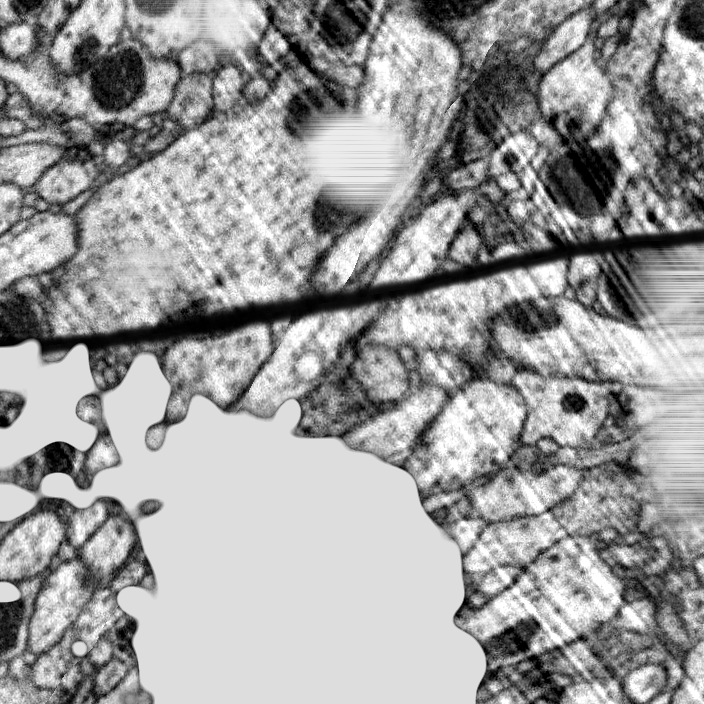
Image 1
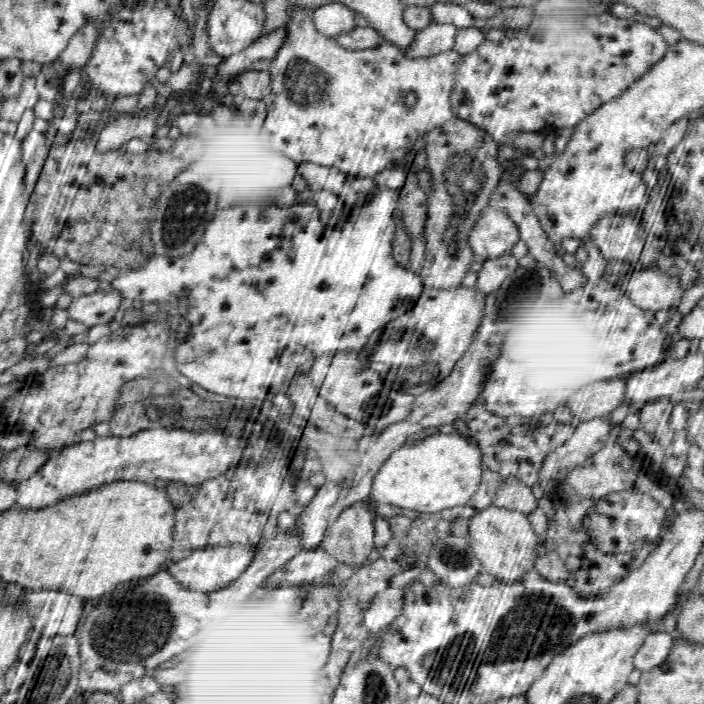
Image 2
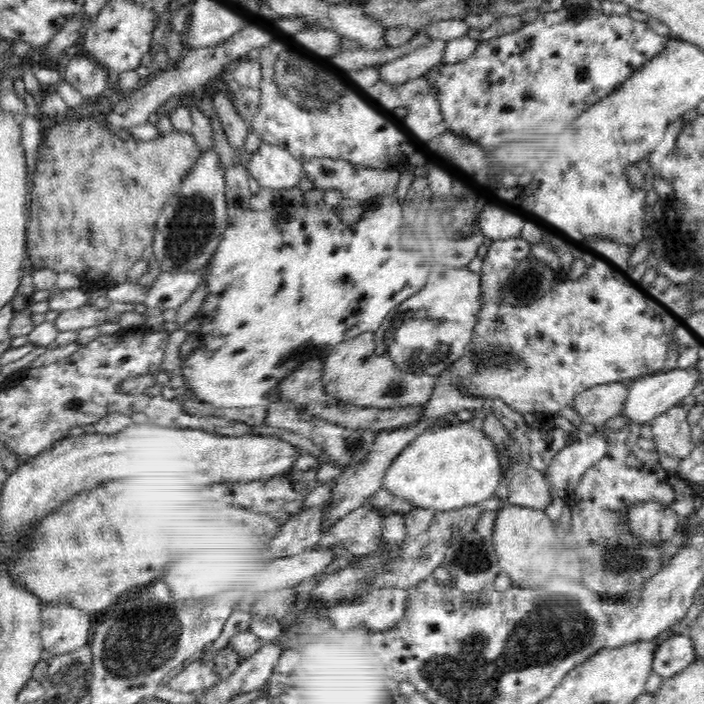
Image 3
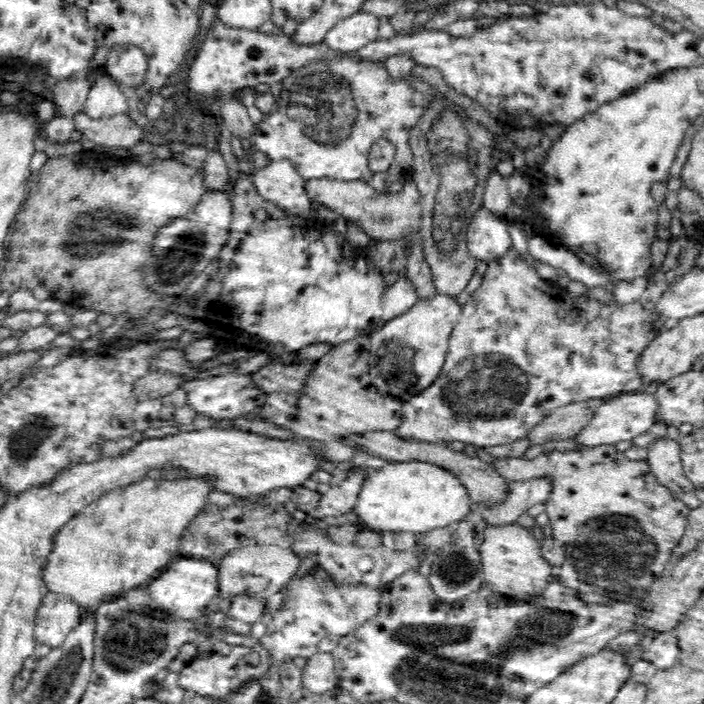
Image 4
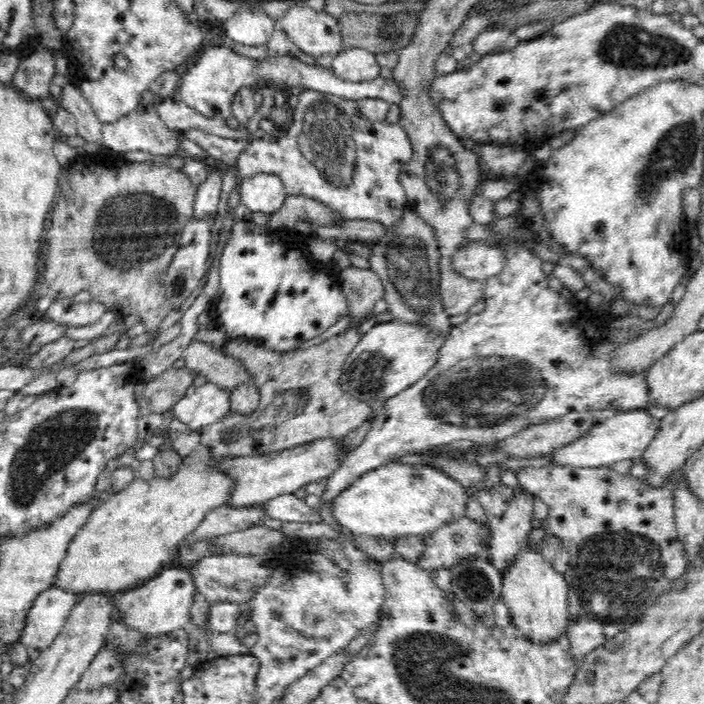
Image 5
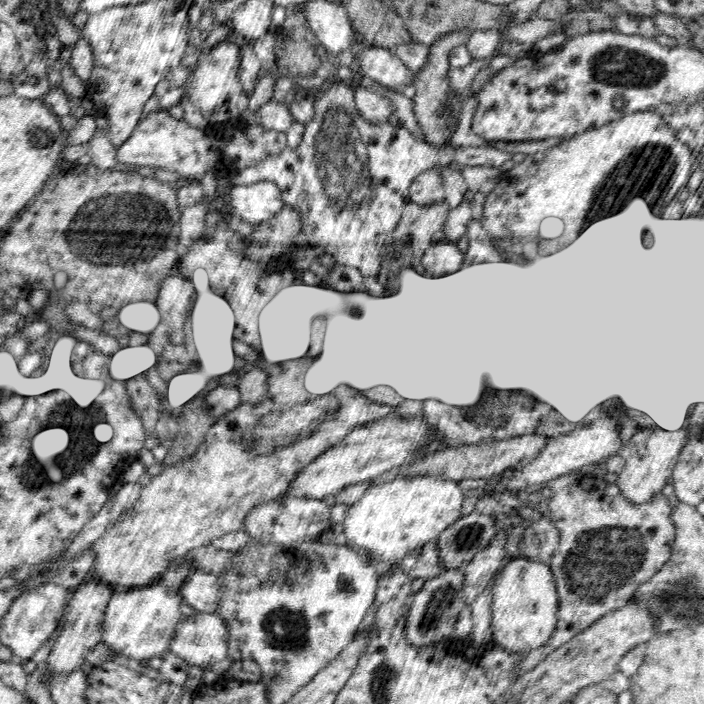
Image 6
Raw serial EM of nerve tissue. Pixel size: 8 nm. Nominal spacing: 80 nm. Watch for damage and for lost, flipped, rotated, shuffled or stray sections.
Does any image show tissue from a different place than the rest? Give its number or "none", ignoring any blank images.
1

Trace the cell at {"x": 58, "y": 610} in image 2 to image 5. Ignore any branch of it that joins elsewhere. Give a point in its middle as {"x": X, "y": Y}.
{"x": 46, "y": 619}

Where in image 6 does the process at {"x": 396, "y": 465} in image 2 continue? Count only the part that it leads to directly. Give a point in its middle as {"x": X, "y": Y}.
{"x": 401, "y": 519}

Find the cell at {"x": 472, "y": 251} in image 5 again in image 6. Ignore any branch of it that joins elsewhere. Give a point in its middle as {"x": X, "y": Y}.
{"x": 440, "y": 261}

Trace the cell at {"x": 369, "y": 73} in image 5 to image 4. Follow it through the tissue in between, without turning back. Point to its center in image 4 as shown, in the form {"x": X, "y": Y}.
{"x": 355, "y": 33}

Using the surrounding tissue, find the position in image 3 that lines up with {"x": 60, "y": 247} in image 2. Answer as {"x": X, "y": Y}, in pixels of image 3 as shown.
{"x": 59, "y": 254}

